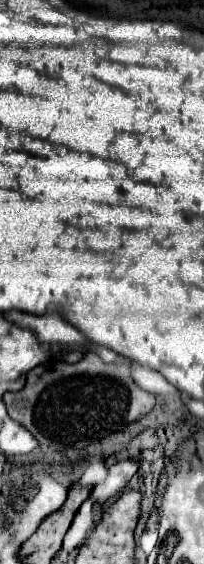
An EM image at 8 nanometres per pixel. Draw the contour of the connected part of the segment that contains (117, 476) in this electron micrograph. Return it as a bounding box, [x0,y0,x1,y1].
[93,459,139,503]

